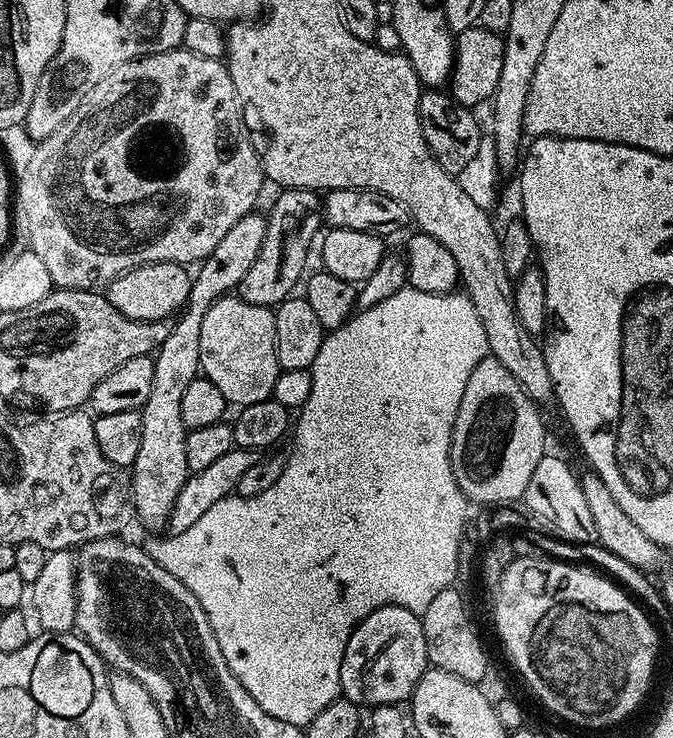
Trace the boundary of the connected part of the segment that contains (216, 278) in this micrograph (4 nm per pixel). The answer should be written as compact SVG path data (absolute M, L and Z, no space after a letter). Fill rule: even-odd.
M259 211L246 213L230 231L222 237L222 242L210 250L205 260L199 261L192 276L192 285L188 300L175 317L170 335L166 342L156 349L152 365L154 382L150 385L150 398L146 398L143 408L139 409L142 418L142 442L138 442L138 458L134 458L130 469L132 486L132 506L138 520L148 528L165 527L178 498L178 490L188 481L186 466L186 438L189 429L182 422L182 394L190 382L201 375L200 370L200 327L206 310L222 296L239 289L246 270L254 266L258 250L262 250L262 238L266 238L266 219ZM200 268L200 269L199 269Z

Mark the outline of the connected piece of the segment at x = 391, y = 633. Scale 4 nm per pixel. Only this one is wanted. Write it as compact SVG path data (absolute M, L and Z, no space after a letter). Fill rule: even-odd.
M387 604L350 634L342 654L340 690L343 699L361 706L403 705L429 667L423 619L409 608Z

